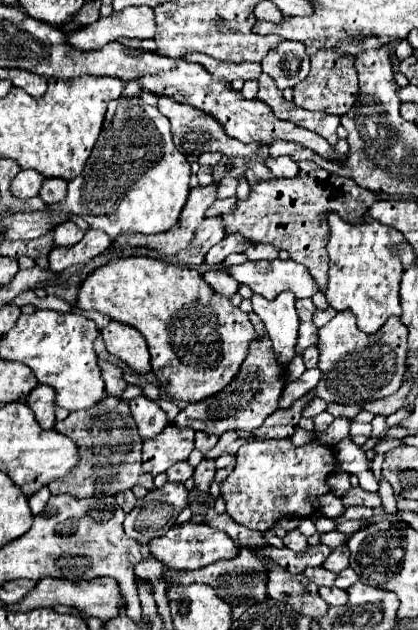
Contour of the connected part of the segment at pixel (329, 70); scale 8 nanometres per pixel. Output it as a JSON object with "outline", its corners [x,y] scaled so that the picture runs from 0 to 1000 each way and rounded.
{"outline":[[[801,78],[758,81],[744,90],[739,119],[701,144],[706,144],[701,160],[725,173],[825,183],[825,176],[835,176],[835,170],[844,170],[844,163],[854,160],[854,144],[859,144],[854,113],[844,106],[844,87],[816,87]]]}

